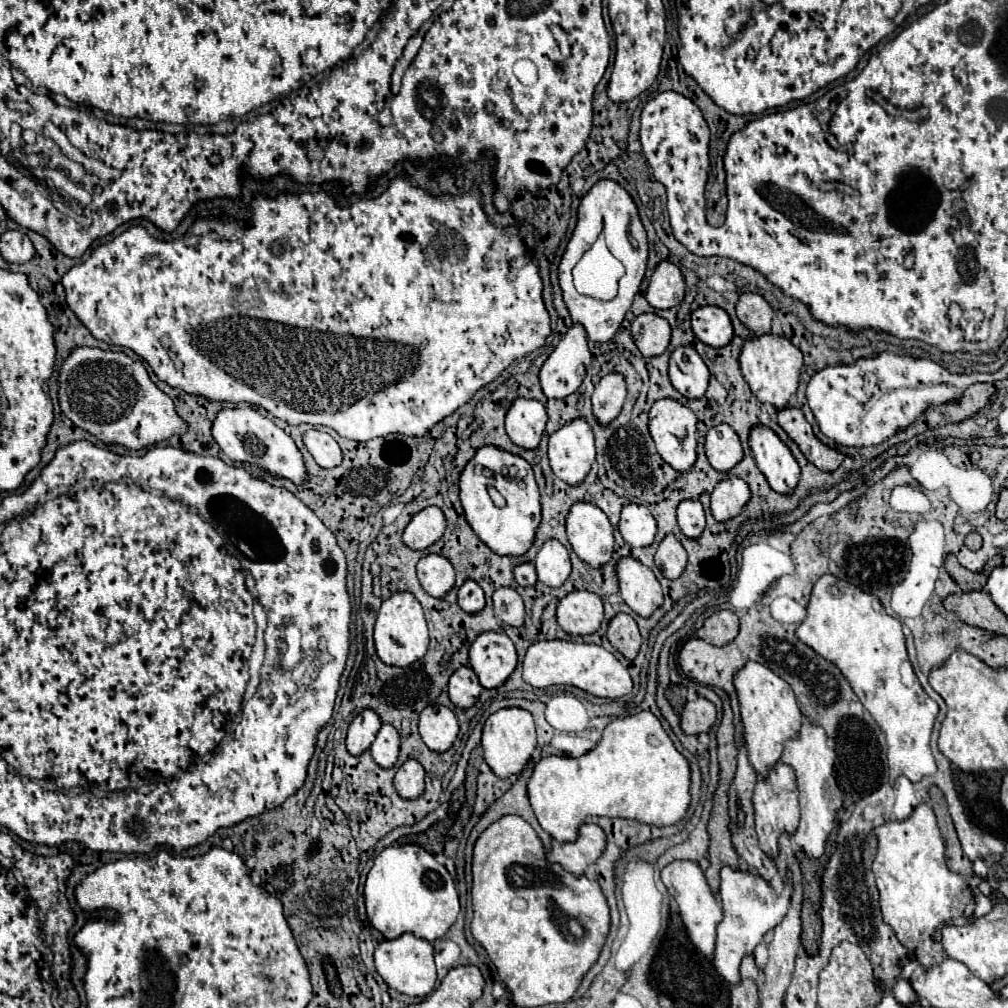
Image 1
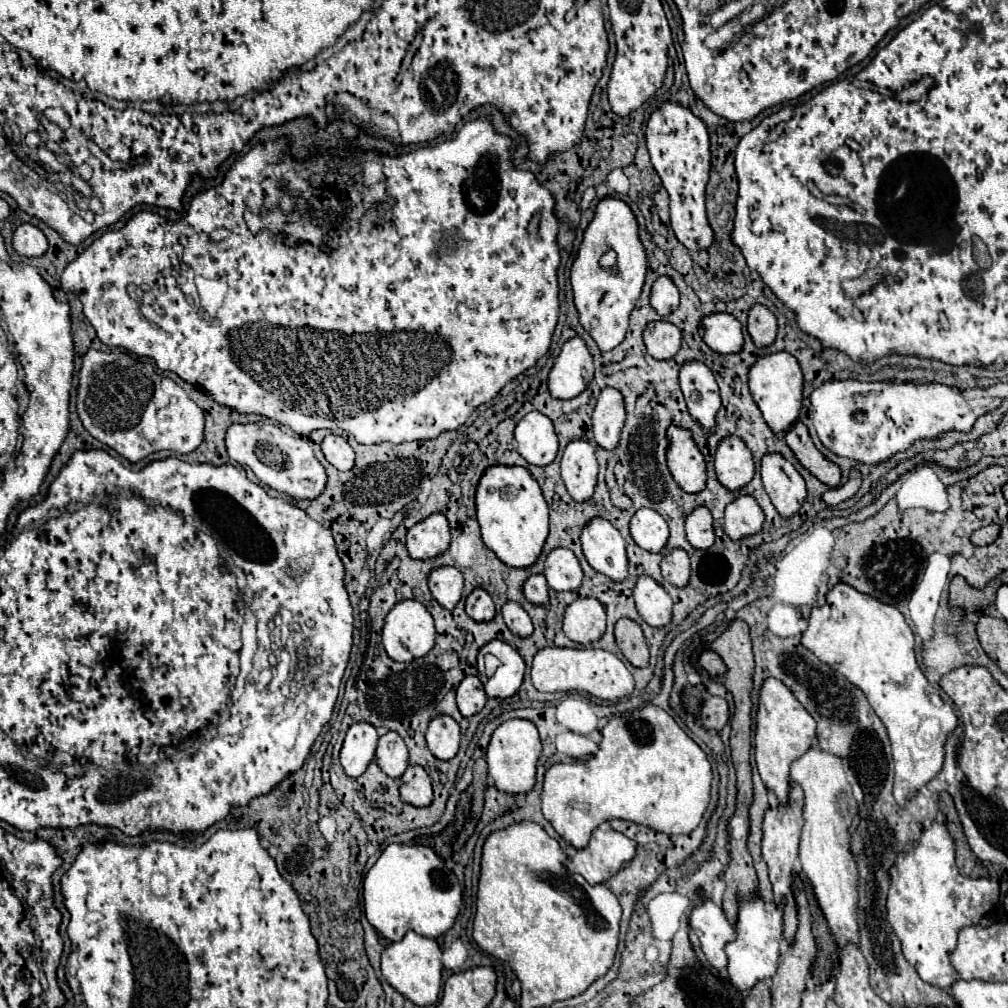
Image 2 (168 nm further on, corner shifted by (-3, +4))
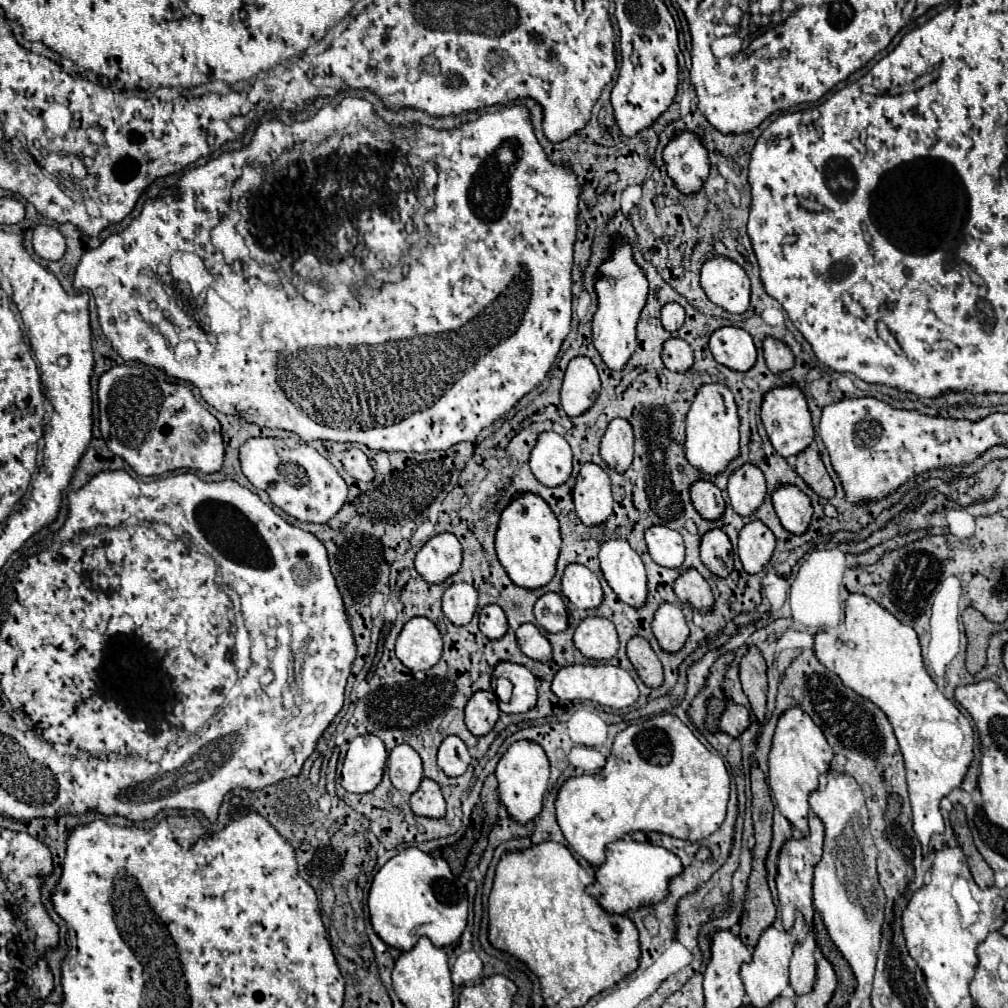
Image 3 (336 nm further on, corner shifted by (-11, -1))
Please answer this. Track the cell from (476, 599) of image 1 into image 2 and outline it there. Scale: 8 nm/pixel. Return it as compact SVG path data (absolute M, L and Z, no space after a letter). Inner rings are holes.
M476 587L468 597L466 597L466 613L474 619L474 621L490 621L494 617L494 603L492 597Z

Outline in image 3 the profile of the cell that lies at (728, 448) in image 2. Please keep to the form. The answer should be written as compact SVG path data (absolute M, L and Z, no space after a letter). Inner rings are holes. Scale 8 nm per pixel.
M744 464L728 480L730 506L740 516L752 516L766 498L766 480L758 466Z

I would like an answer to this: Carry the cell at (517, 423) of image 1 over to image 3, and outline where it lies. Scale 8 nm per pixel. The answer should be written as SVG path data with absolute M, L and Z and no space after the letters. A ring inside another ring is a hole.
M556 432L540 434L530 456L530 468L544 486L564 484L572 474L572 450L568 442Z

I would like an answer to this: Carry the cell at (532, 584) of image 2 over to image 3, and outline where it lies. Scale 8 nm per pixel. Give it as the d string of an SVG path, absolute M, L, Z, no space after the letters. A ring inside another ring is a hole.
M554 592L544 594L536 606L534 606L534 614L538 624L548 630L548 632L564 632L568 628L568 610L566 604L562 602L562 598Z

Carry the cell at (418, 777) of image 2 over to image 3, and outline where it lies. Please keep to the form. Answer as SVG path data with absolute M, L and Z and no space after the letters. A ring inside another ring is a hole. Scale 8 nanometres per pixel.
M430 778L422 780L420 788L410 798L410 806L414 814L426 818L444 818L446 814L446 802L440 792L440 786Z

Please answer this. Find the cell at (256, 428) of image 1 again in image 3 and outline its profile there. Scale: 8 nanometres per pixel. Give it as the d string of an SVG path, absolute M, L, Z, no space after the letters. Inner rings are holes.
M250 438L240 448L244 476L264 490L272 504L300 522L328 522L346 502L348 486L338 470L298 438Z

